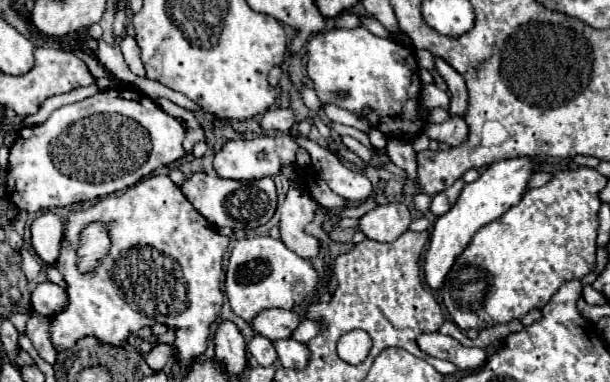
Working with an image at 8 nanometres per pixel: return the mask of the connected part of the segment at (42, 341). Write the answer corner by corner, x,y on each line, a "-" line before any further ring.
33,314
33,316
29,318
29,322
27,322
27,332
25,332
25,334
27,334
29,340
33,342
35,350
39,352
39,356
41,356
45,362
53,364
53,362
55,362
55,356
57,356
57,350
55,350
51,338
49,338
49,322
51,322
51,320
49,320
47,316

